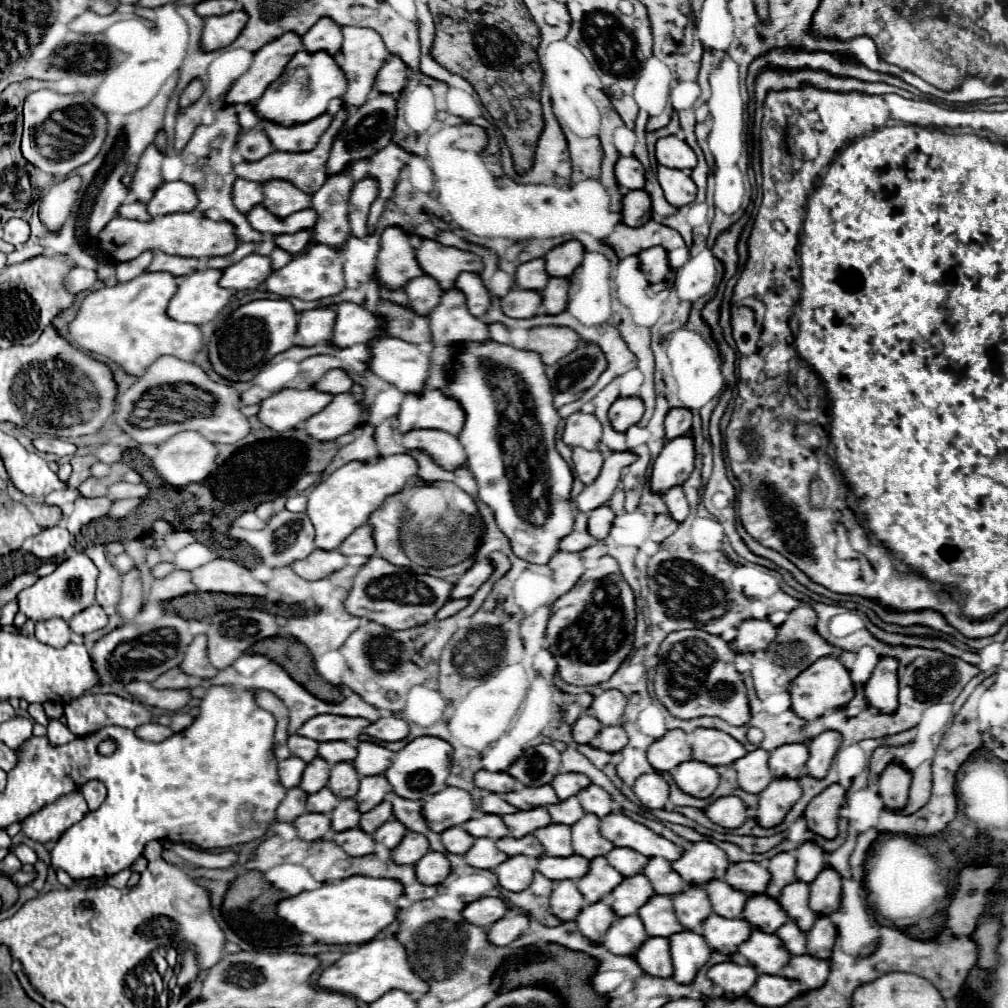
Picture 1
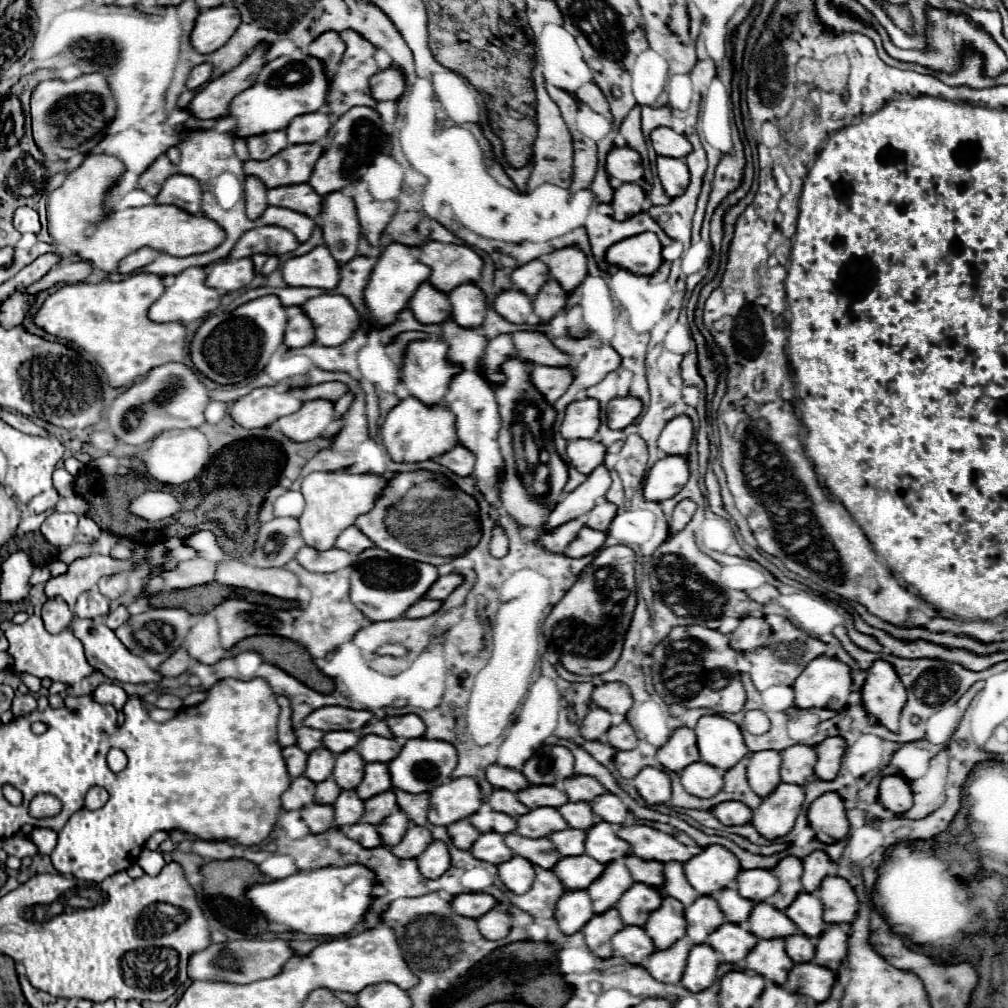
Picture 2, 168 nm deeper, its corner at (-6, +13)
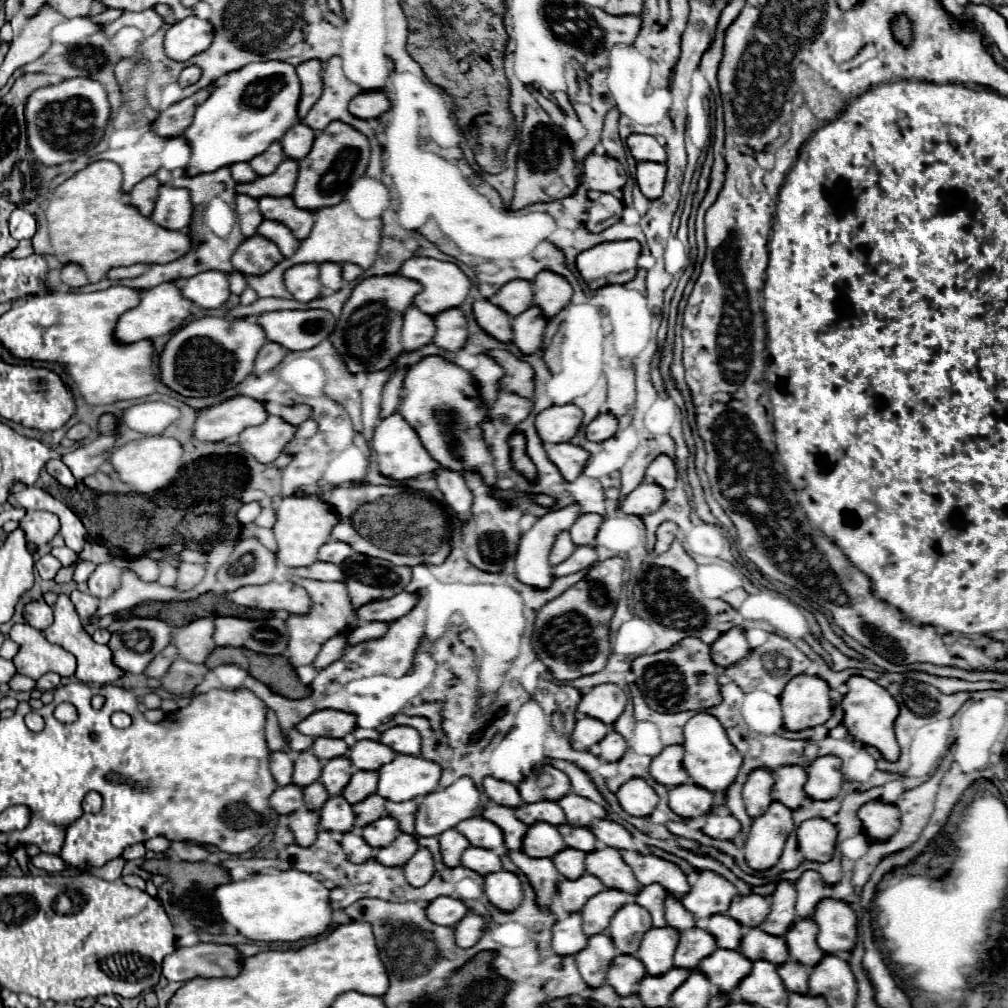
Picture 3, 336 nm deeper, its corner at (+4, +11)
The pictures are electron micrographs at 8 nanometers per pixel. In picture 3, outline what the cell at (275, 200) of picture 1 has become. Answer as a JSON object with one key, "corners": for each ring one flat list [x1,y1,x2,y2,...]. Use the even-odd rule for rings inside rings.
{"corners":[[290,196,260,198,260,212,268,220,278,220,286,224,298,240,304,240,314,224,314,214,310,210,300,210]]}

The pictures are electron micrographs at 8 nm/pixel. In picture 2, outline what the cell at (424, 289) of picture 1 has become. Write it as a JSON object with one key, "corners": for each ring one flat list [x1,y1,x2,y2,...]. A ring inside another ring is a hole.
{"corners":[[424,282,412,296,410,310,420,324,442,324,452,314,448,296,430,288,428,282]]}

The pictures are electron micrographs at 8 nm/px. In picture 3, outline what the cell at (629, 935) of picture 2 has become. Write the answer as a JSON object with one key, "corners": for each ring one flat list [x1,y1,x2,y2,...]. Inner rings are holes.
{"corners":[[620,954,610,962,606,982,620,994,628,996,634,992,634,984,646,974,644,964,638,956,632,954]]}

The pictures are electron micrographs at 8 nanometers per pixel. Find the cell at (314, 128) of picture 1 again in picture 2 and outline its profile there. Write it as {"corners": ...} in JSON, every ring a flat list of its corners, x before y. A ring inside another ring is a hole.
{"corners":[[312,112,312,114,302,114,296,116,290,126,286,128,288,142,290,144,312,144,320,142,328,128,330,128,330,116,326,112]]}

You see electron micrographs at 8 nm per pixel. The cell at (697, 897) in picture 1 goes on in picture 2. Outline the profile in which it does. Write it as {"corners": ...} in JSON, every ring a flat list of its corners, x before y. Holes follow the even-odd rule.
{"corners":[[700,896,692,906,684,910,686,922,688,922,688,938,692,944,706,944,706,936,718,928,718,924,724,924,726,918,722,910,718,908,716,900,710,896]]}

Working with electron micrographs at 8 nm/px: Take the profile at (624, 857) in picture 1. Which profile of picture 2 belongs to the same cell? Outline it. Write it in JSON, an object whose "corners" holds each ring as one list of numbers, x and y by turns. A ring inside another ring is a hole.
{"corners":[[626,856,624,864,632,872,634,880,640,884,650,884,652,888,658,888,658,894,664,898,664,866,660,862,644,862,636,856]]}

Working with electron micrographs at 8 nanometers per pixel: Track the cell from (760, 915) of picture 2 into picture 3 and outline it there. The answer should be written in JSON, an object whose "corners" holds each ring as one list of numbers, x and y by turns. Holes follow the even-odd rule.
{"corners":[[760,926,746,928,744,938,740,942,740,952,752,960,768,958,774,964,782,964,790,958,786,940,782,936,776,936,776,934,768,934]]}

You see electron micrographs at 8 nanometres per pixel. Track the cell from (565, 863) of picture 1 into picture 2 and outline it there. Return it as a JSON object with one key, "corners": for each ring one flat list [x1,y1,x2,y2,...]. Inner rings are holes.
{"corners":[[586,854,562,858,554,868,554,874,564,882,566,890,572,892,586,890,594,880,598,880,598,876,602,876,602,872,604,866]]}

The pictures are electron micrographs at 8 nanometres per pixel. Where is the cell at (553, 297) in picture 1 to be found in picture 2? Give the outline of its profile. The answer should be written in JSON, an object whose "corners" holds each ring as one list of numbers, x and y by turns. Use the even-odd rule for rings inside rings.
{"corners":[[548,280,542,290,532,298,532,306,534,306,534,314,540,318,542,324,550,322,552,316,560,310,564,310,566,306,566,292,560,288,558,282,554,280]]}

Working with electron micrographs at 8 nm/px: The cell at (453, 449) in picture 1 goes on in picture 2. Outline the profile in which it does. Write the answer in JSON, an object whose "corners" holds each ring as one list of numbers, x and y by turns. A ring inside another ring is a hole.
{"corners":[[454,446,448,454,442,454,436,458,438,464,448,468,456,476,470,476,474,470,474,456,462,446]]}

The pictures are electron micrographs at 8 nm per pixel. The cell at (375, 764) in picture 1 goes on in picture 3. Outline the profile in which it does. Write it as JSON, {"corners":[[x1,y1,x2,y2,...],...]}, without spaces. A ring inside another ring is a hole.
{"corners":[[358,740,350,748,350,762,358,770,378,770,380,766,392,762,396,752,390,746,384,746,382,742,376,740]]}

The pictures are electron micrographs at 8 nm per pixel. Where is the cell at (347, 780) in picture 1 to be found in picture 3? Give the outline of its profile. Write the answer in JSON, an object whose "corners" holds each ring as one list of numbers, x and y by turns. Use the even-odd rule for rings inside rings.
{"corners":[[338,756,338,758,332,758,332,760,324,762,324,770,322,770,320,782,326,786,330,796,336,796,350,782,352,774,354,774,352,762,346,756]]}

